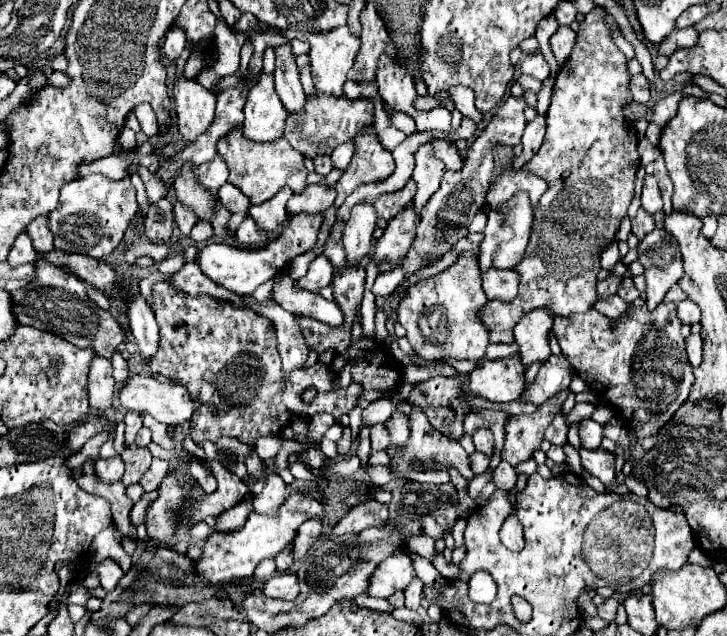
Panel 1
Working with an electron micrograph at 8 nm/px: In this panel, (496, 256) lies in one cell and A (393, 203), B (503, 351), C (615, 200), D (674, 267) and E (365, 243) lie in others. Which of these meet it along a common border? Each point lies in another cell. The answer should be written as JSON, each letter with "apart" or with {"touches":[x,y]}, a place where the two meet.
{"A":"apart","B":"apart","C":{"touches":[528,238]},"D":"apart","E":"apart"}

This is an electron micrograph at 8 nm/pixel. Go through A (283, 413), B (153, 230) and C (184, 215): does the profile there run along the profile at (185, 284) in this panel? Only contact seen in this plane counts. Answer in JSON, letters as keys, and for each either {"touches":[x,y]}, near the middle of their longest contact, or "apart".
{"A":{"touches":[202,294]},"B":"apart","C":"apart"}

